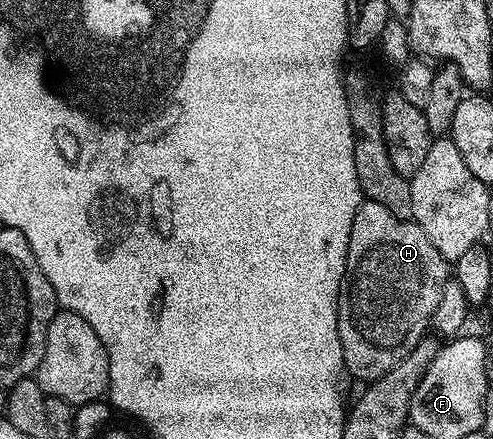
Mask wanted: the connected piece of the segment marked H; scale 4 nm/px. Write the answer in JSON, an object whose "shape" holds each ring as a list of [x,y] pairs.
{"shape":[[[363,200],[352,219],[346,274],[338,293],[338,330],[346,360],[346,373],[359,377],[362,383],[369,383],[396,367],[396,363],[400,363],[400,359],[404,359],[404,355],[408,355],[408,351],[412,351],[412,347],[416,347],[416,343],[427,336],[447,280],[446,258],[436,251],[436,247],[432,247],[432,239],[424,235],[413,219],[397,217],[388,211],[388,207]]]}

